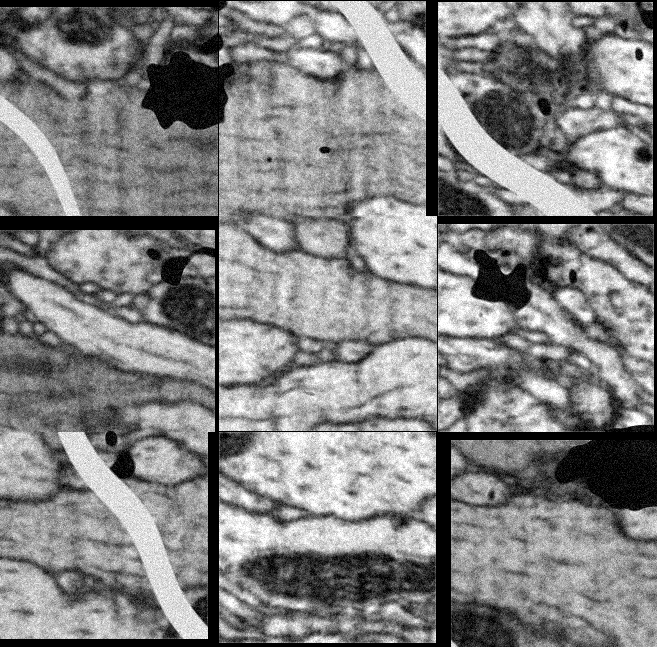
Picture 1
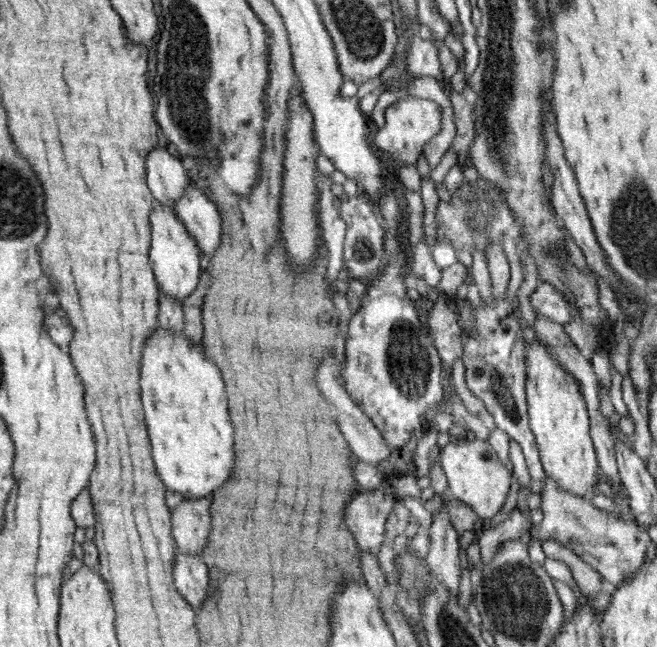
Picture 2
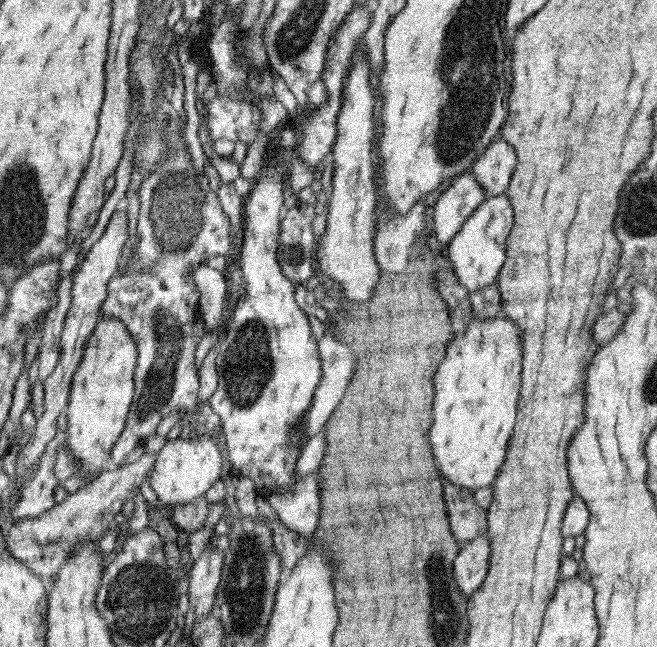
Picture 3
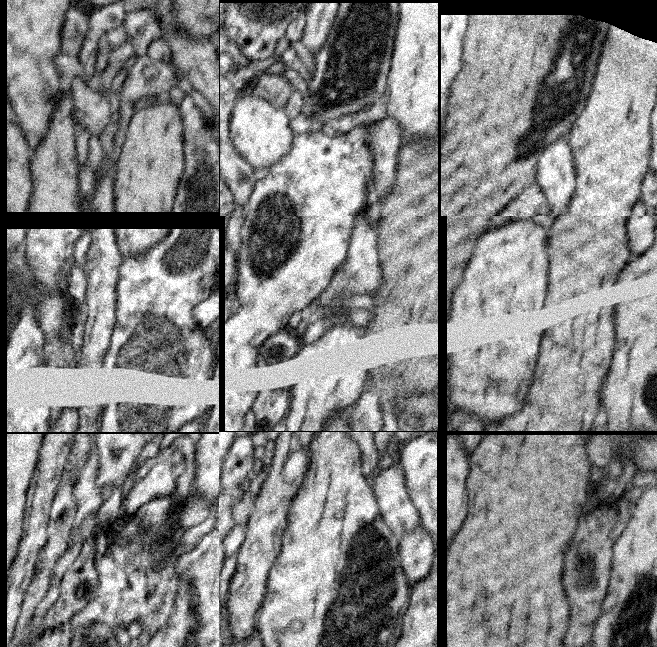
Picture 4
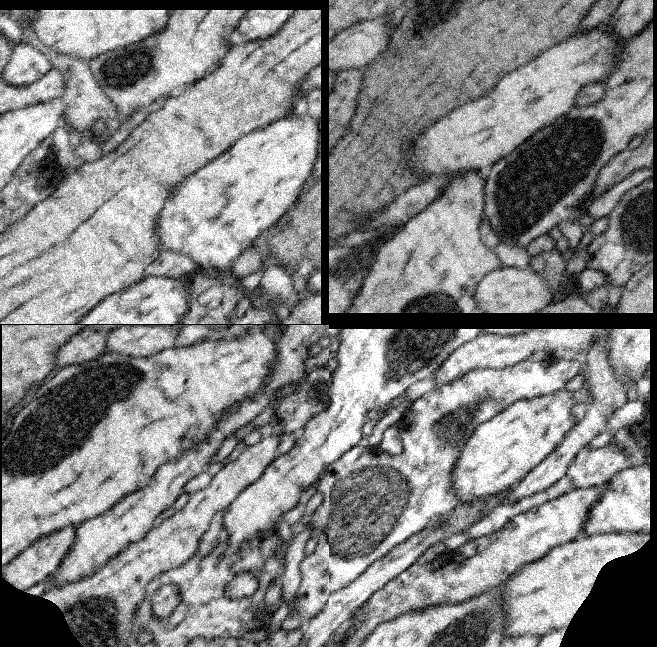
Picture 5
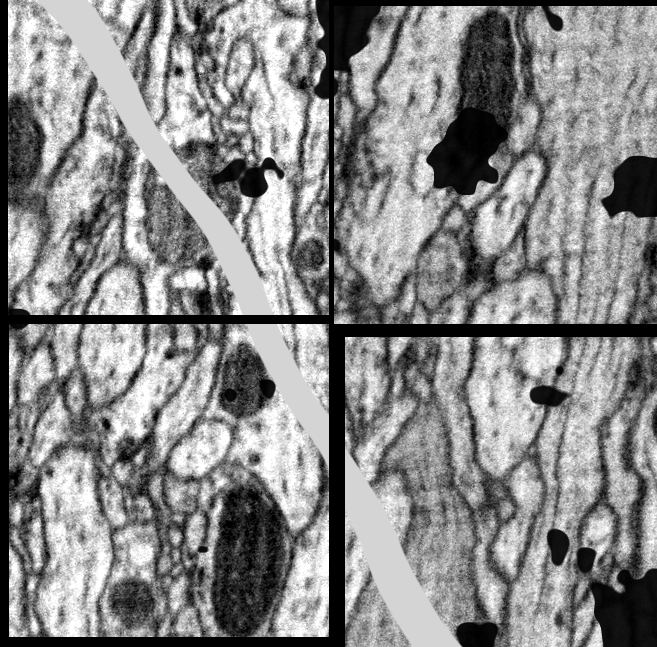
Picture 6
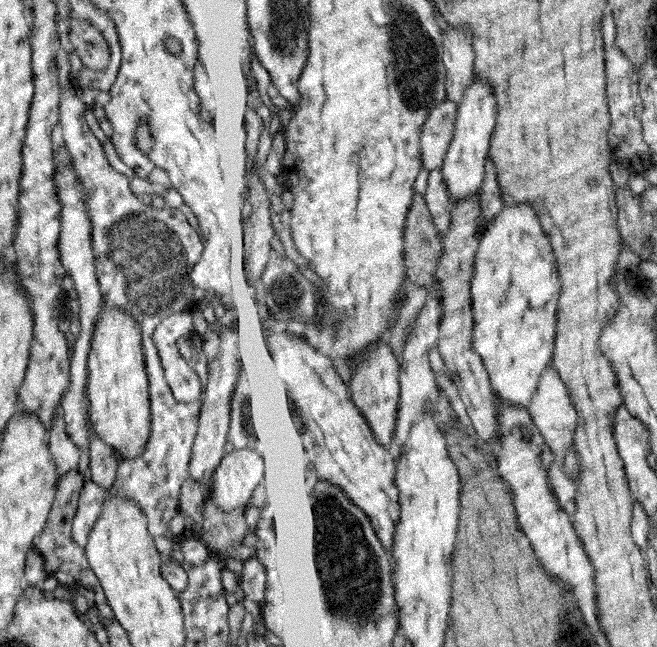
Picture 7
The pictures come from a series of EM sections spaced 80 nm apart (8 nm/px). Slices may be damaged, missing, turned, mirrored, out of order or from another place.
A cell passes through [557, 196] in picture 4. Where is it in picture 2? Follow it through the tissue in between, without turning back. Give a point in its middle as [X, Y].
[190, 574]

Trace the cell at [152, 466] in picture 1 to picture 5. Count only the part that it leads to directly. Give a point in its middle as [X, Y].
[153, 303]

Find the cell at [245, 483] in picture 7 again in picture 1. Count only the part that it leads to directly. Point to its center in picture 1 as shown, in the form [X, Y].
[622, 161]

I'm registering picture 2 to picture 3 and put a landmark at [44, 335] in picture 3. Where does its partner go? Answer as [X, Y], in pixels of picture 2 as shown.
[612, 335]

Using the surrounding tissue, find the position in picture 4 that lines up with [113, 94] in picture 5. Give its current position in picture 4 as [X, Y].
[641, 408]

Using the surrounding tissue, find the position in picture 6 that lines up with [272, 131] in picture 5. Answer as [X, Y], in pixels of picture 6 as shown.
[525, 451]

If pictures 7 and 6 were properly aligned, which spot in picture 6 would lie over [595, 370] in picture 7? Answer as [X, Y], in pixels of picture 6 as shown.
[577, 451]

